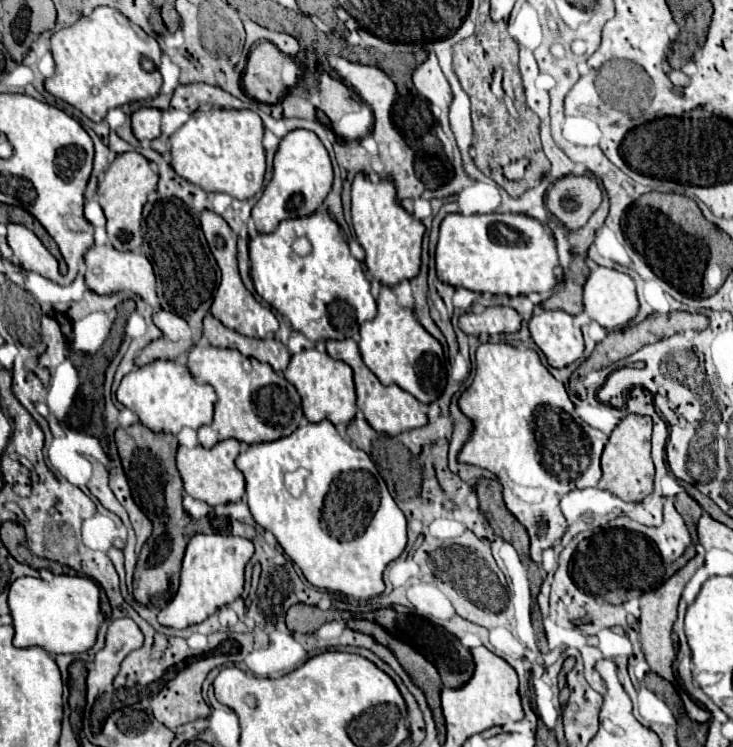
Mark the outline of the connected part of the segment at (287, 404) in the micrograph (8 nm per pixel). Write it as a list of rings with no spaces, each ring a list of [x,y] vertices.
[[[195,346],[187,356],[187,368],[199,382],[211,384],[217,392],[213,422],[201,426],[197,432],[199,444],[205,448],[211,448],[225,438],[235,438],[245,444],[277,440],[295,432],[303,418],[301,398],[295,386],[279,376],[269,364],[255,358],[251,358],[251,372],[247,372],[243,368],[243,356],[237,350]]]

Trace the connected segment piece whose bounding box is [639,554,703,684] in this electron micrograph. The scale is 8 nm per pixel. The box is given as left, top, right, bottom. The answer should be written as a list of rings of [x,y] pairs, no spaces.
[[[697,554],[695,558],[691,558],[679,572],[675,572],[661,588],[645,592],[639,596],[639,604],[641,604],[641,618],[639,618],[639,640],[647,658],[647,664],[651,666],[653,672],[657,672],[659,676],[663,676],[665,680],[679,684],[675,674],[673,674],[673,660],[675,660],[675,648],[673,648],[673,640],[671,640],[671,628],[673,622],[677,620],[677,604],[681,598],[681,592],[685,588],[685,584],[691,580],[691,576],[695,574],[695,570],[703,566],[703,556]]]

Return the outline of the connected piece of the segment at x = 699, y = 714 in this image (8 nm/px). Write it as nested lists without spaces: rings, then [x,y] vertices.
[[[679,690],[679,692],[683,694],[683,704],[685,704],[687,716],[689,716],[691,720],[695,720],[695,722],[707,722],[707,720],[711,718],[711,714],[709,714],[703,706],[699,706],[697,702],[693,702],[685,690]]]

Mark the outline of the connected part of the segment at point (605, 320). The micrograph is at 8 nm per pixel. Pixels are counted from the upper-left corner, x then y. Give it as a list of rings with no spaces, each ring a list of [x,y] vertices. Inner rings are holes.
[[[595,266],[583,288],[583,306],[585,306],[585,312],[589,312],[589,316],[603,328],[625,326],[631,318],[635,318],[639,310],[639,302],[635,294],[635,280],[629,274],[623,274],[605,266]]]

